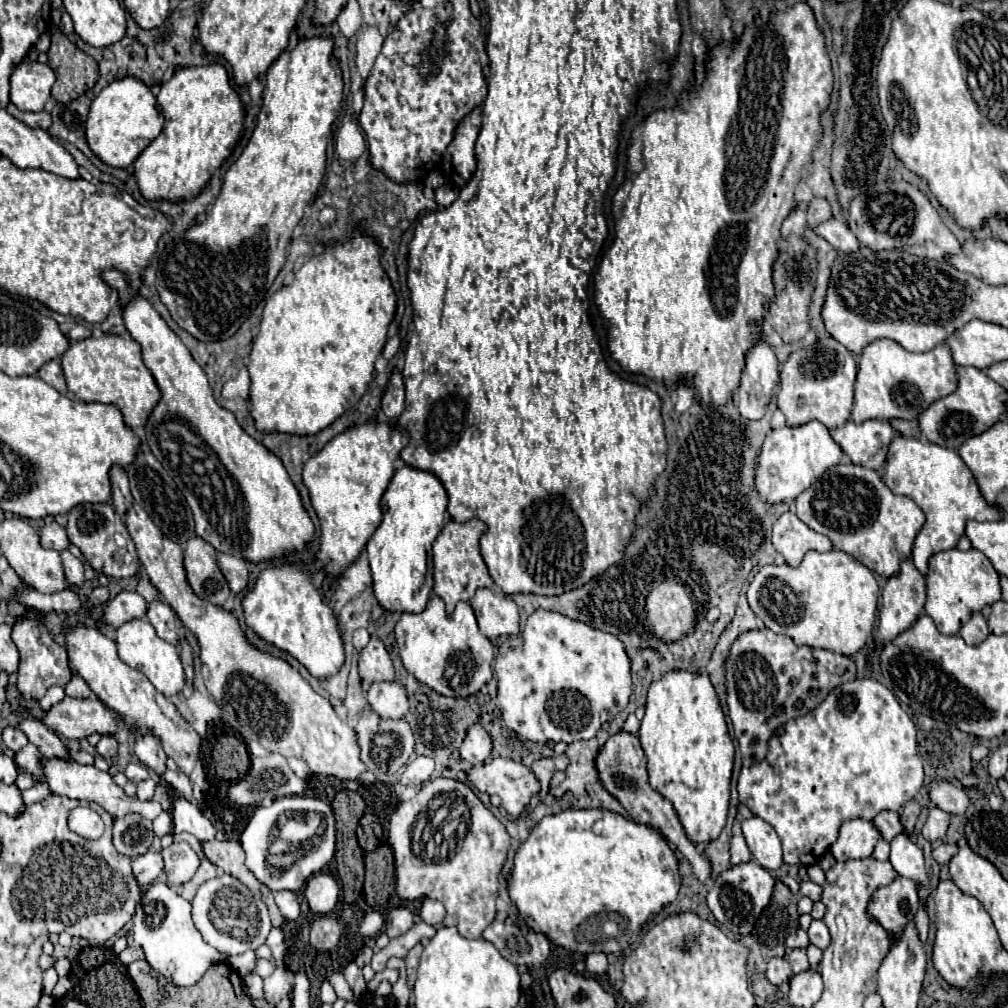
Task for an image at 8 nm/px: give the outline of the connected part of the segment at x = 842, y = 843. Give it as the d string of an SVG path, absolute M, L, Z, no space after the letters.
M854 818L840 826L838 840L832 844L830 852L838 862L850 858L868 858L880 838L880 832L872 820Z

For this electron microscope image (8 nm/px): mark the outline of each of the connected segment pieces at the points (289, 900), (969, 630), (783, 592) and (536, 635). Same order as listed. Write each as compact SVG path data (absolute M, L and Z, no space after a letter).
M288 890L276 892L274 898L276 898L276 904L278 904L278 908L280 908L280 912L282 912L282 916L286 920L298 920L298 916L300 916L300 904L298 904L294 892L288 892Z
M978 612L974 614L960 630L960 636L964 638L964 642L968 644L980 644L986 636L988 636L988 626L986 626L986 618Z
M830 550L830 552L808 552L798 568L792 568L788 564L770 564L758 570L754 580L748 586L748 604L752 612L762 618L766 628L770 628L776 634L790 636L798 646L810 646L810 648L824 648L832 650L836 654L852 656L868 642L874 630L876 622L876 608L878 608L878 582L874 574L854 560L850 554L842 550Z
M536 610L526 620L524 630L498 648L494 672L498 676L498 704L506 728L536 744L570 744L594 738L604 722L610 722L626 708L632 692L630 662L620 640L550 610Z

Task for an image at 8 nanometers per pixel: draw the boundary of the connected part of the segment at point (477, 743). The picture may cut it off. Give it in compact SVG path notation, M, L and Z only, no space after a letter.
M474 724L460 746L460 758L476 766L476 764L482 764L490 756L490 752L492 752L490 736L480 724Z

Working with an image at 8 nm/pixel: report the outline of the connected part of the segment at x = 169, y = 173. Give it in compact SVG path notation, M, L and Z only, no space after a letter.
M224 66L180 68L162 84L158 104L164 116L164 128L134 162L134 178L146 200L180 202L194 198L210 182L214 170L230 156L242 122L244 108L230 86Z

